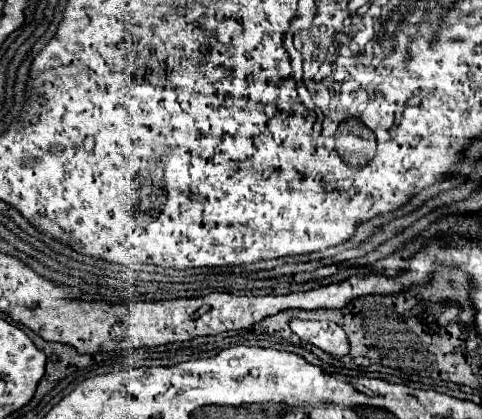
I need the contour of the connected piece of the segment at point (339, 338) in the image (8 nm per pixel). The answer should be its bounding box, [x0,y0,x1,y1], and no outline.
[289,319,349,355]

